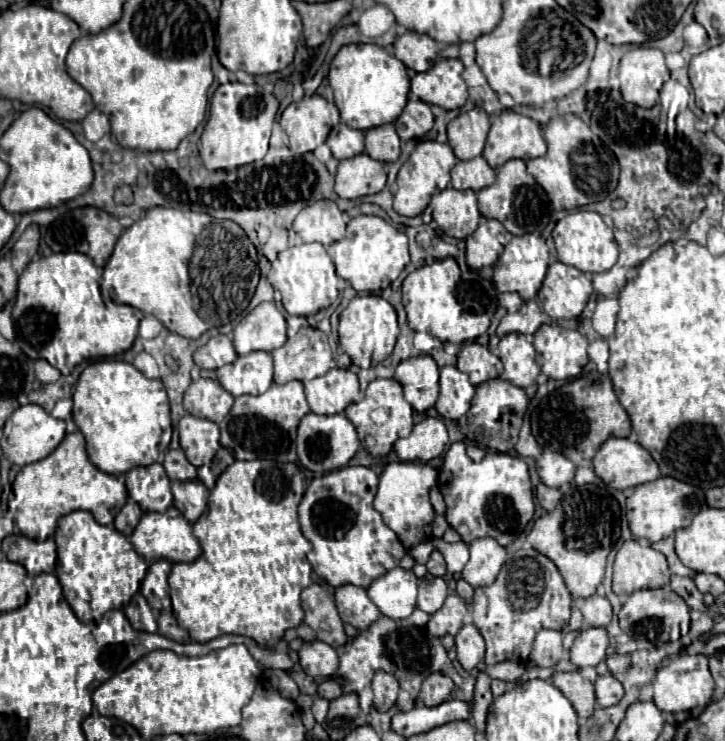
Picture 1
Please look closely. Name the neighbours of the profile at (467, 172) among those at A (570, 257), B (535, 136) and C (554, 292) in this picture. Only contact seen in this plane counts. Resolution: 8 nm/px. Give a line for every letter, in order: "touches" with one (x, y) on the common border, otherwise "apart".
A: apart
B: touches (488, 162)
C: apart

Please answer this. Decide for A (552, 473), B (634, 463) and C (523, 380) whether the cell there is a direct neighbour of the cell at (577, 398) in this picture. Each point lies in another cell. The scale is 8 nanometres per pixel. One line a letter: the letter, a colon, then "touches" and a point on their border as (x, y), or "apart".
A: touches (561, 452)
B: touches (611, 437)
C: apart

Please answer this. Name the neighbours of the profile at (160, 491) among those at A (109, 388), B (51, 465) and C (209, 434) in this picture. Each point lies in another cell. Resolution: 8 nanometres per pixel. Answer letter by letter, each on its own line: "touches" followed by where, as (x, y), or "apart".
A: touches (140, 465)
B: touches (125, 486)
C: apart

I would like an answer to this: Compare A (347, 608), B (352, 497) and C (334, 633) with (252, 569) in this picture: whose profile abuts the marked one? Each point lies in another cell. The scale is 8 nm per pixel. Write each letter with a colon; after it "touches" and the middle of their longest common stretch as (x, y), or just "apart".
A: apart
B: touches (302, 532)
C: touches (300, 600)

